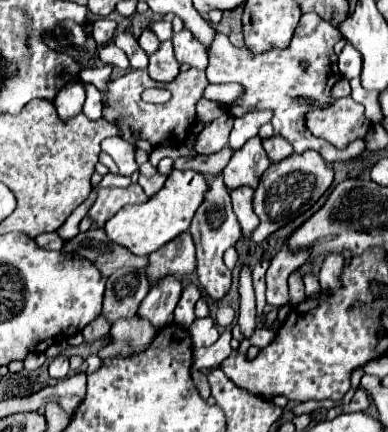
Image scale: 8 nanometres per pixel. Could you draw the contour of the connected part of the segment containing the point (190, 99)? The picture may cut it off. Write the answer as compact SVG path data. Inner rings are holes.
M188 69L178 75L172 83L156 83L148 77L146 71L130 71L116 81L108 81L108 107L104 107L104 117L120 129L120 135L136 143L138 139L148 139L154 147L160 145L182 145L190 137L190 129L196 123L196 103L202 97L208 79L200 69ZM148 87L164 87L172 93L172 99L166 105L152 105L142 101L142 91Z

